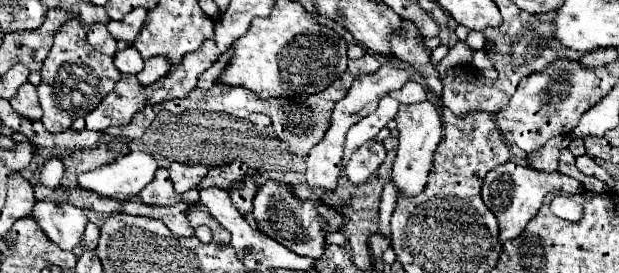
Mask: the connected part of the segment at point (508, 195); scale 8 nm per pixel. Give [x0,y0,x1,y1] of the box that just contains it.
[481,163,583,237]

